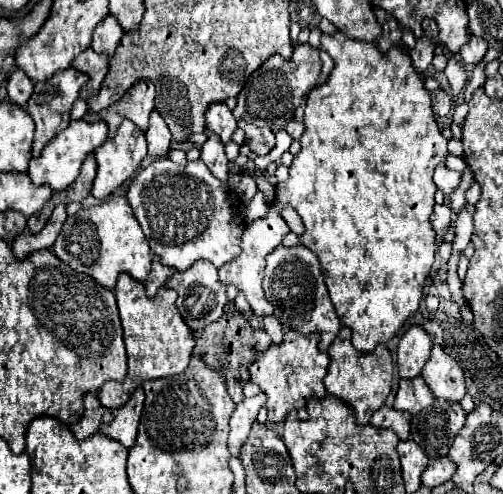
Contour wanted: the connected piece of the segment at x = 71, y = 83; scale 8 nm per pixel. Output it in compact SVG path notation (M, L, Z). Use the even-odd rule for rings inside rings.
M68 68L68 70L62 70L58 72L54 78L50 78L48 82L40 84L36 82L34 84L34 92L26 104L26 110L28 114L34 118L36 122L36 134L34 134L34 146L32 146L32 156L38 156L44 148L44 144L48 140L52 140L58 132L62 132L66 128L66 124L70 122L70 110L76 102L76 98L80 96L80 88L88 82L86 74L74 70L74 68Z

